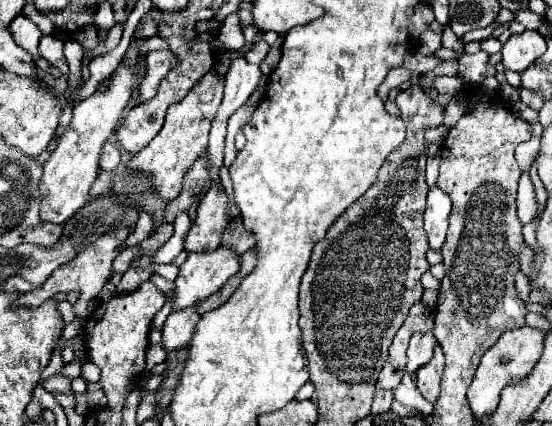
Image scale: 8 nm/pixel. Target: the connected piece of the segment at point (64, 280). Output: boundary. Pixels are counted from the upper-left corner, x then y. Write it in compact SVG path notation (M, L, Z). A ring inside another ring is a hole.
M128 227L108 231L106 235L102 235L102 239L98 239L94 245L90 245L86 251L82 251L82 255L78 255L78 259L72 259L70 263L66 263L66 267L60 267L58 271L54 271L54 275L50 275L48 283L44 283L42 289L30 291L30 293L26 293L26 295L20 295L16 303L18 303L18 305L26 305L26 307L28 307L28 305L30 305L30 307L40 307L46 299L54 297L56 293L78 291L78 293L80 293L79 300L73 306L73 310L78 318L82 320L86 319L89 314L88 305L86 305L86 303L88 303L90 299L94 299L94 297L102 291L104 283L110 279L110 275L112 275L112 261L120 255L122 245L124 245L128 233L130 233Z

